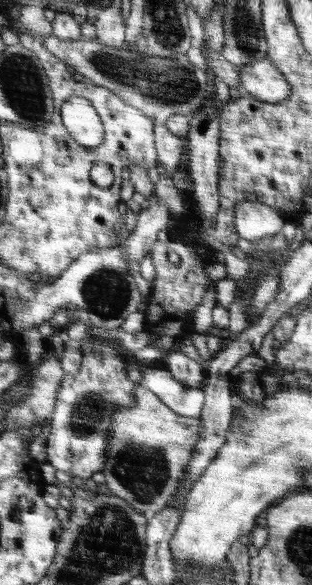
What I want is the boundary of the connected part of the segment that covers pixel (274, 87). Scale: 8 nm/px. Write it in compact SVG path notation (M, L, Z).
M268 58L243 66L238 71L243 94L271 103L282 102L290 96L291 88L284 75Z

